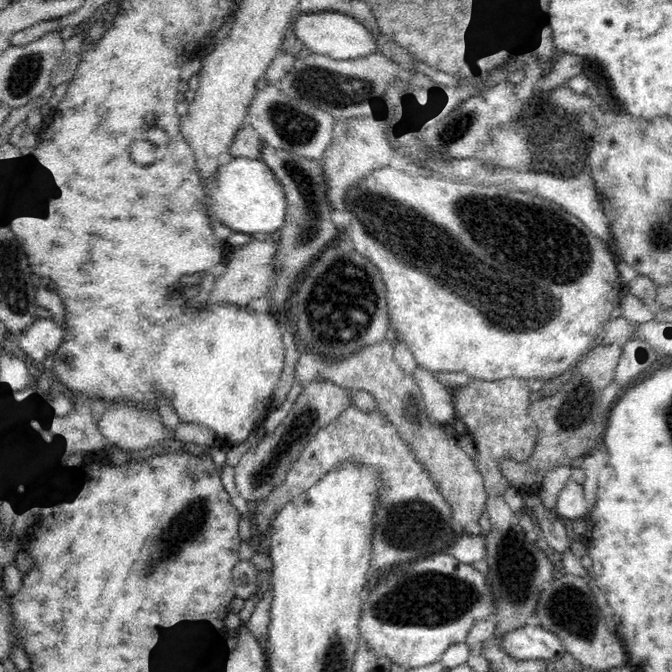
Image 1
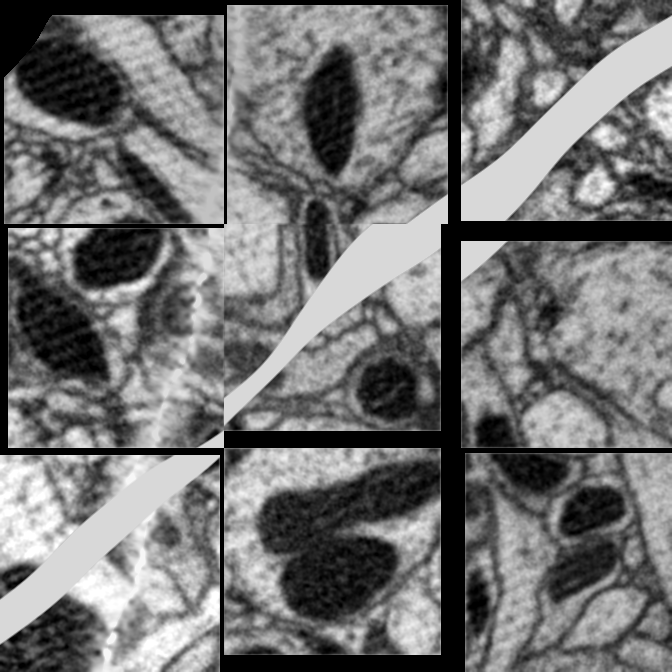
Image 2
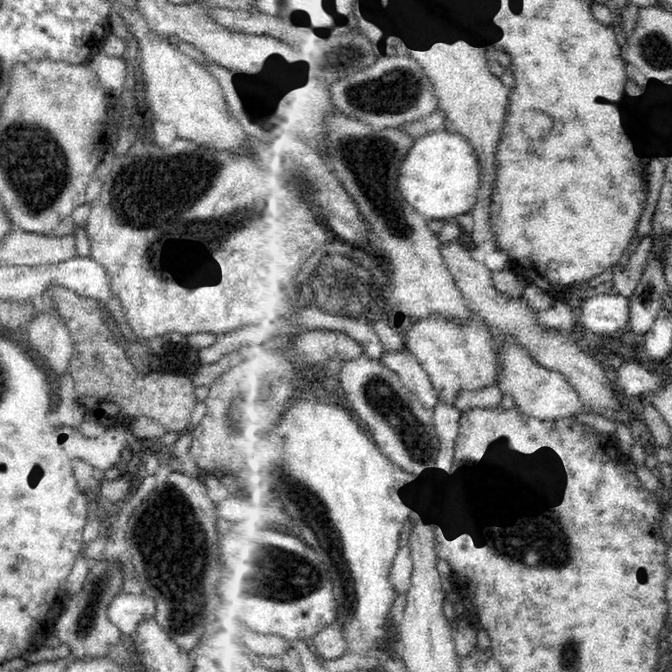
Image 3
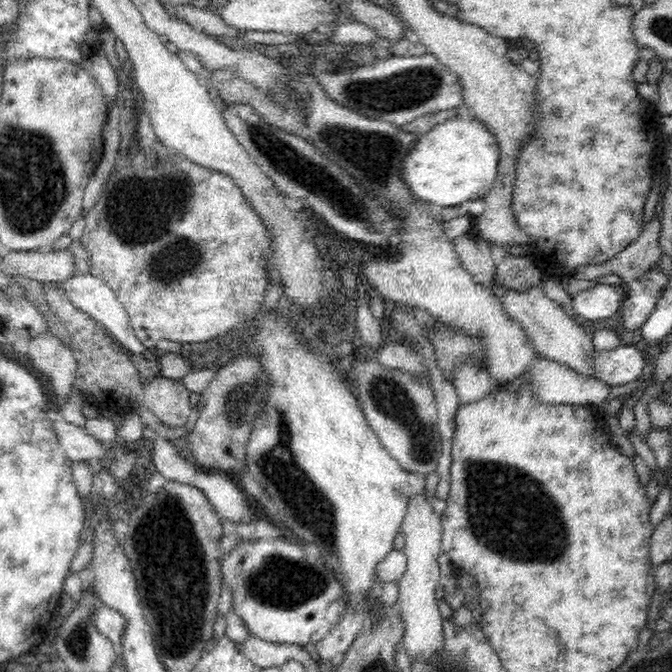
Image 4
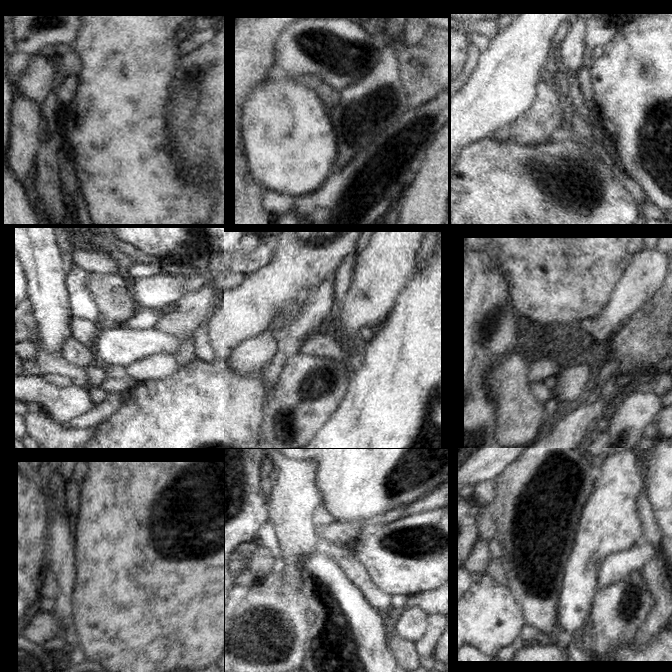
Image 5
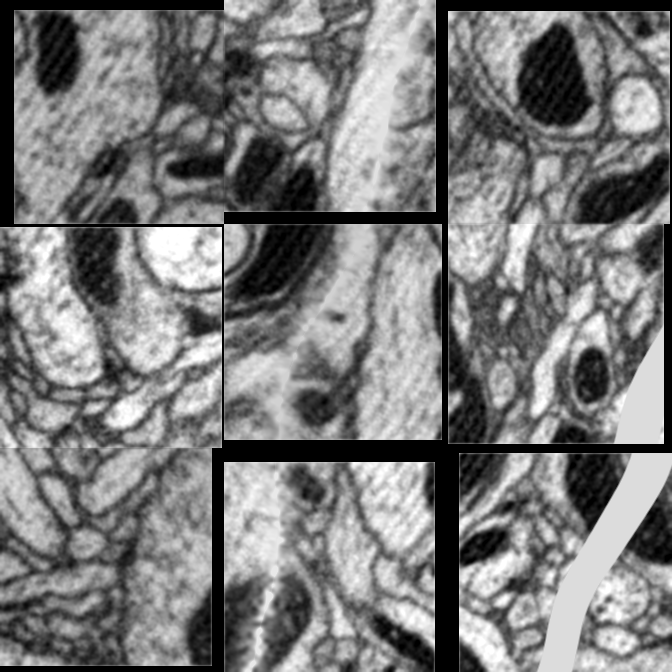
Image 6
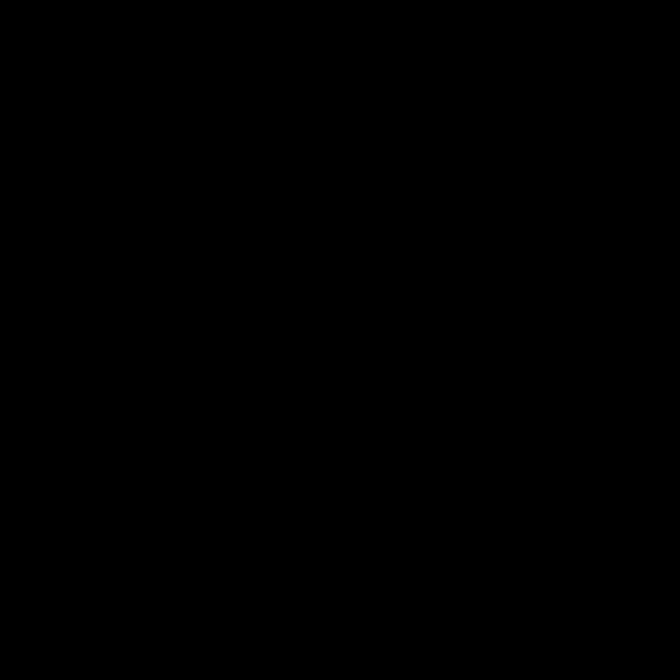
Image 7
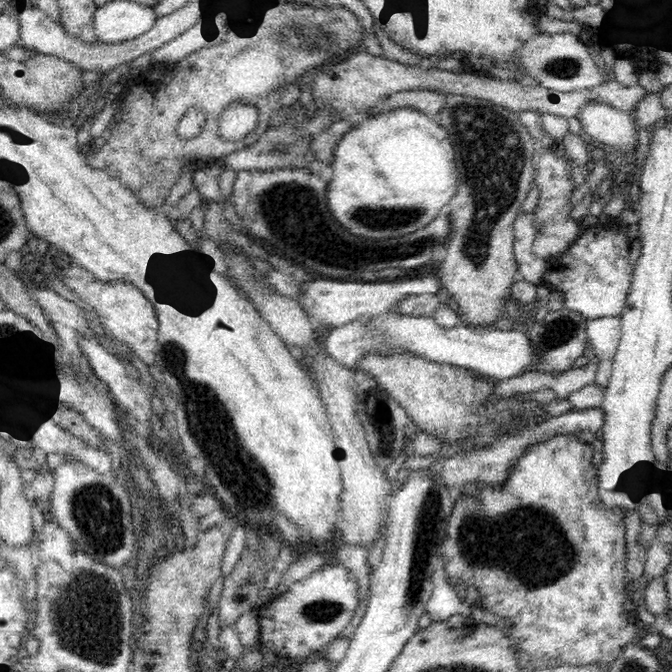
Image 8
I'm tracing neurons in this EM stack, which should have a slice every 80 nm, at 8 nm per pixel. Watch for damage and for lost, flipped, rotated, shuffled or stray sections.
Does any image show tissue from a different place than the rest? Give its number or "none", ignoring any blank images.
none

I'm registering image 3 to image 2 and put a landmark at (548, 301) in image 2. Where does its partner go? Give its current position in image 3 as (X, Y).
(522, 281)

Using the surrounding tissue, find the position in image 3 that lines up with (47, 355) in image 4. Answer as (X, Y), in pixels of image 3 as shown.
(45, 348)

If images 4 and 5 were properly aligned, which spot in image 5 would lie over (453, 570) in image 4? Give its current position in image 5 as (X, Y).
(258, 543)

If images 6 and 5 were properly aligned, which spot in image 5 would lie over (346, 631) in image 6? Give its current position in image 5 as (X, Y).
(268, 541)

